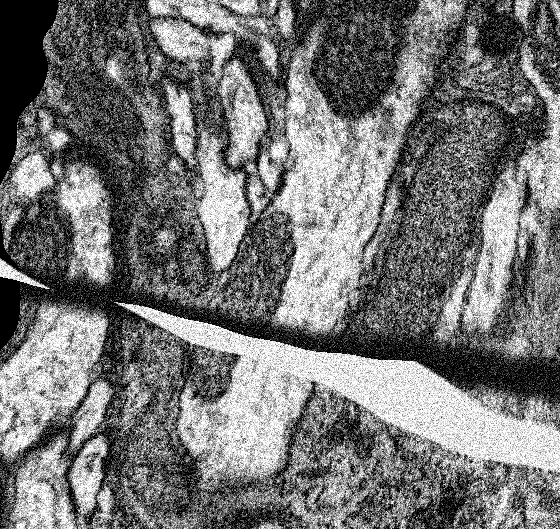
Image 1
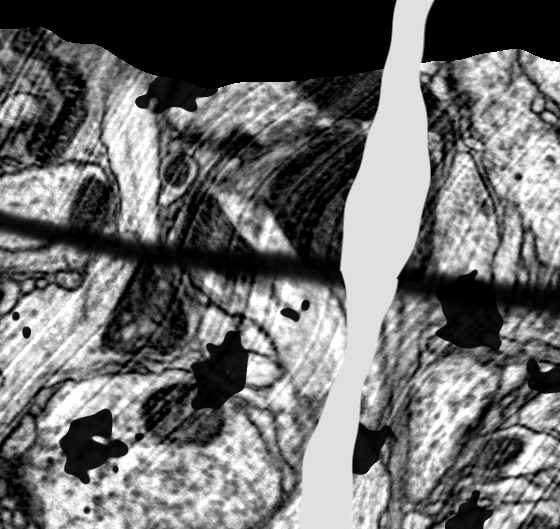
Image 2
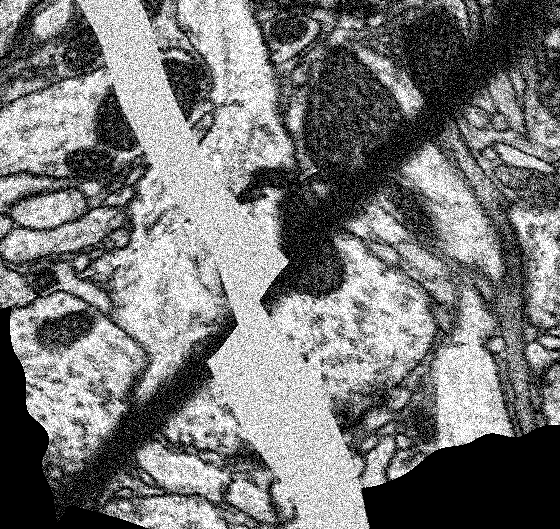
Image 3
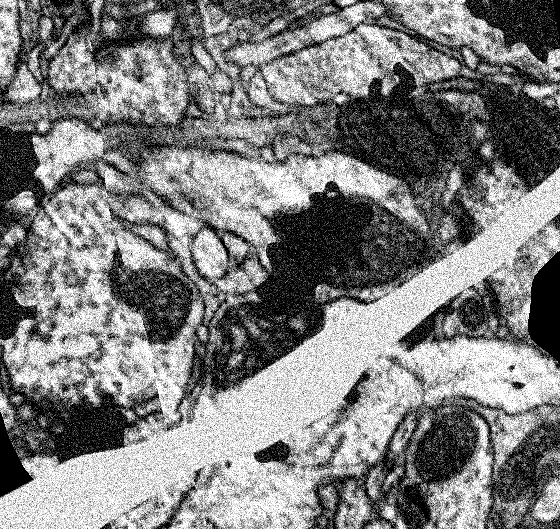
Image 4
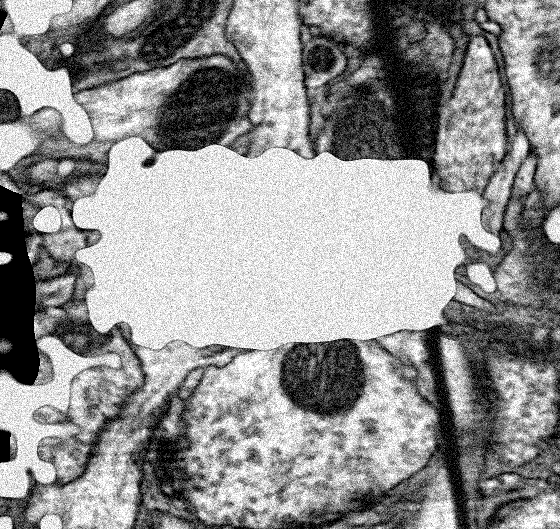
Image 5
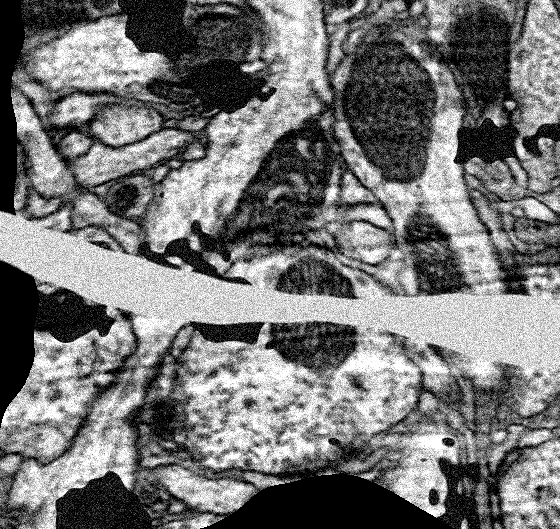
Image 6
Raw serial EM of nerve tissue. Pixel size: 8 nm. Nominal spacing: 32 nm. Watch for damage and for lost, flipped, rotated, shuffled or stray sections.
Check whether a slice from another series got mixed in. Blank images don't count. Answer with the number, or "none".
1

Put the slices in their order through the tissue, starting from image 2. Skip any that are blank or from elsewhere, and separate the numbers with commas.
2, 4, 3, 5, 6

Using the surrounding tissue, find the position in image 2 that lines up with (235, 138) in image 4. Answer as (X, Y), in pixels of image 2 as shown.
(399, 318)

